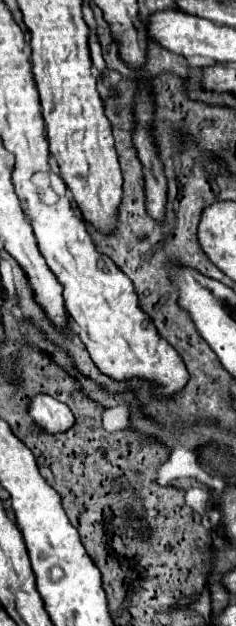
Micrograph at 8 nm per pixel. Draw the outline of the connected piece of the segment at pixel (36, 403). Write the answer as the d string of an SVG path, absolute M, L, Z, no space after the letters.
M50 394L32 396L28 404L28 414L40 430L54 436L68 432L76 422L70 408L52 398Z

